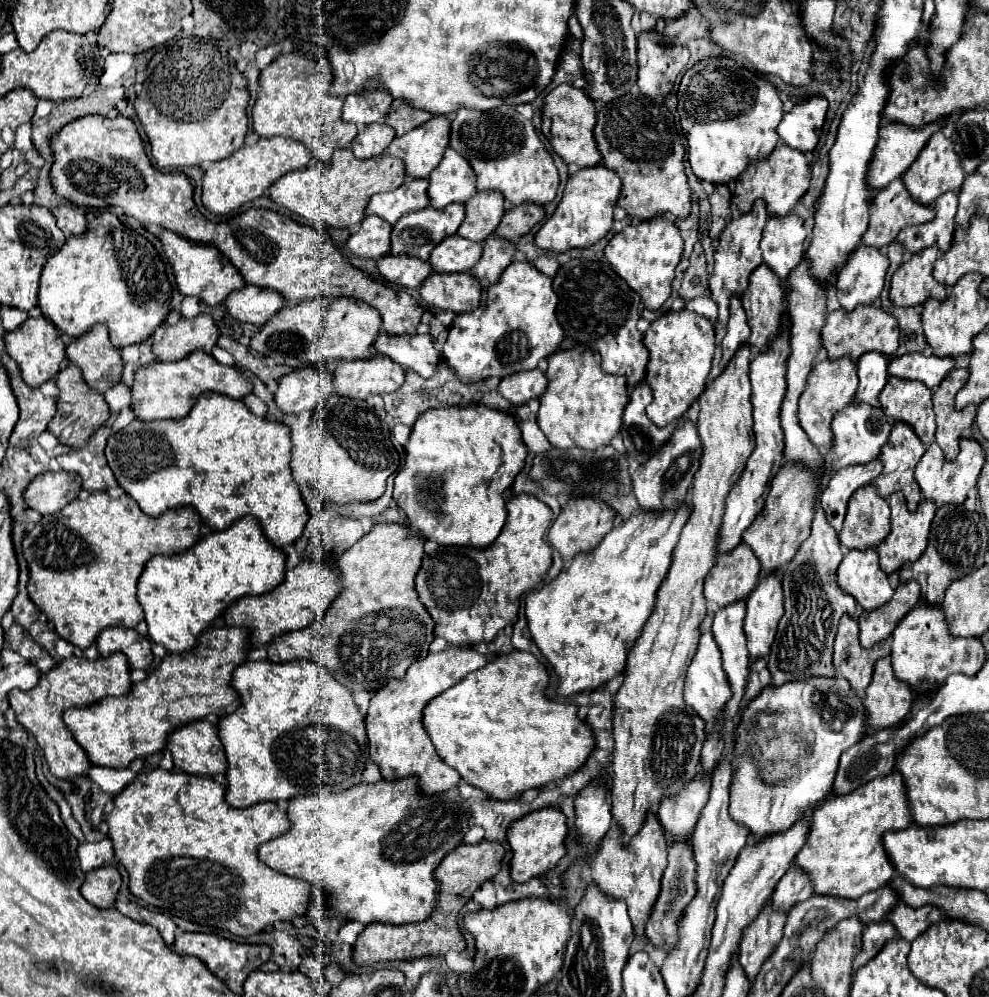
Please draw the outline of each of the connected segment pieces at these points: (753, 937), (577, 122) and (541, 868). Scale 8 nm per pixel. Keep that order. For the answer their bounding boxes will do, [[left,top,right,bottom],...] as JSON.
[[739,905,785,981],[541,83,601,167],[507,807,567,883]]

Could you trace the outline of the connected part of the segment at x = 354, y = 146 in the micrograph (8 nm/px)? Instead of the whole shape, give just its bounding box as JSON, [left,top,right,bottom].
[351,123,395,159]

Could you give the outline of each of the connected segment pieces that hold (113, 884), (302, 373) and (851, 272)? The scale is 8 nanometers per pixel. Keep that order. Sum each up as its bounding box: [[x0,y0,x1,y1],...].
[[81,865,121,909],[275,365,333,413],[837,247,889,311]]

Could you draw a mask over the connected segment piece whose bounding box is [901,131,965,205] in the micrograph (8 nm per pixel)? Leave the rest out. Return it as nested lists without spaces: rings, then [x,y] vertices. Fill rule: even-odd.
[[[937,131],[935,135],[931,135],[931,139],[923,147],[923,151],[915,159],[915,163],[903,173],[901,179],[903,179],[903,185],[907,185],[907,191],[911,193],[911,197],[915,197],[915,201],[919,201],[923,205],[931,205],[941,193],[947,193],[947,191],[957,193],[963,185],[965,173],[961,171],[959,157],[953,151],[951,141],[941,131]]]

